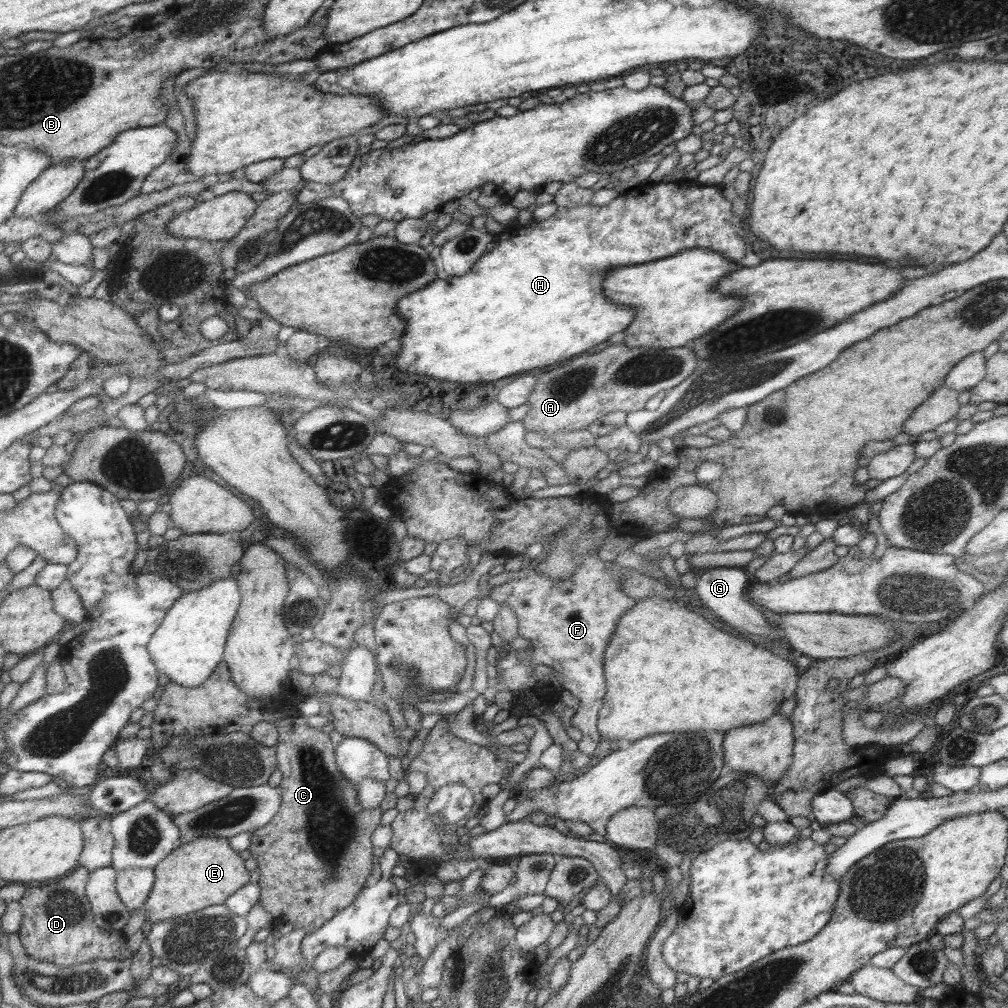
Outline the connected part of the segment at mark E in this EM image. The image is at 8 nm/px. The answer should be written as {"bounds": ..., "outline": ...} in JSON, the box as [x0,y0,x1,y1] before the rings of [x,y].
{"bounds":[142,838,248,924],"outline":[[[197,838],[176,847],[154,868],[154,881],[142,904],[147,924],[197,912],[202,908],[223,905],[223,901],[248,882],[244,860],[229,847],[225,838]]]}

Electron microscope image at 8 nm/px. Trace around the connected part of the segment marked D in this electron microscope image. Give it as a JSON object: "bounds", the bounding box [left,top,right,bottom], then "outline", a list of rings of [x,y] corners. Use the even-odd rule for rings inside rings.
{"bounds":[16,867,129,967],"outline":[[[75,867],[67,876],[45,886],[27,888],[18,900],[22,919],[16,932],[25,952],[37,961],[69,967],[95,959],[129,960],[127,938],[119,931],[101,930],[92,921],[92,909],[84,891],[88,870]]]}

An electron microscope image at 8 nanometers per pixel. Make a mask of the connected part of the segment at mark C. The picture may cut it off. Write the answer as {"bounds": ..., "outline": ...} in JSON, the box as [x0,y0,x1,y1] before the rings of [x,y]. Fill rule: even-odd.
{"bounds":[246,718,382,934],"outline":[[[304,718],[279,720],[277,724],[274,724],[277,728],[277,744],[275,744],[275,757],[276,757],[276,769],[281,772],[282,777],[279,783],[281,791],[277,814],[273,816],[269,823],[266,823],[262,828],[255,830],[250,834],[249,845],[246,848],[250,852],[250,857],[257,863],[256,869],[259,871],[258,885],[260,888],[260,898],[258,901],[261,906],[271,913],[274,918],[274,925],[278,926],[281,923],[289,922],[294,928],[302,928],[305,934],[315,932],[325,921],[328,921],[338,910],[344,909],[351,904],[351,901],[359,894],[360,889],[368,884],[370,879],[370,872],[372,866],[371,861],[371,849],[372,844],[370,841],[373,830],[380,825],[380,818],[382,811],[377,808],[371,810],[363,810],[357,802],[356,785],[349,782],[344,776],[342,776],[334,760],[334,744],[331,744],[328,734],[322,732],[321,729],[309,728],[305,724]]]}

